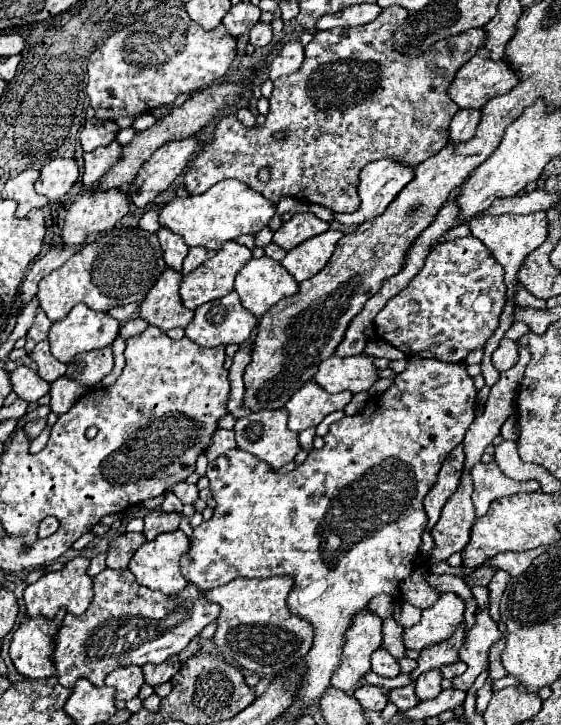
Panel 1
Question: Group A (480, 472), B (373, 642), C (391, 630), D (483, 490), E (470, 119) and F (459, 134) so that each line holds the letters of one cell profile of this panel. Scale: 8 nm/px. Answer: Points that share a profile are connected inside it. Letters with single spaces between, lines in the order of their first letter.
A D
B
C
E F

